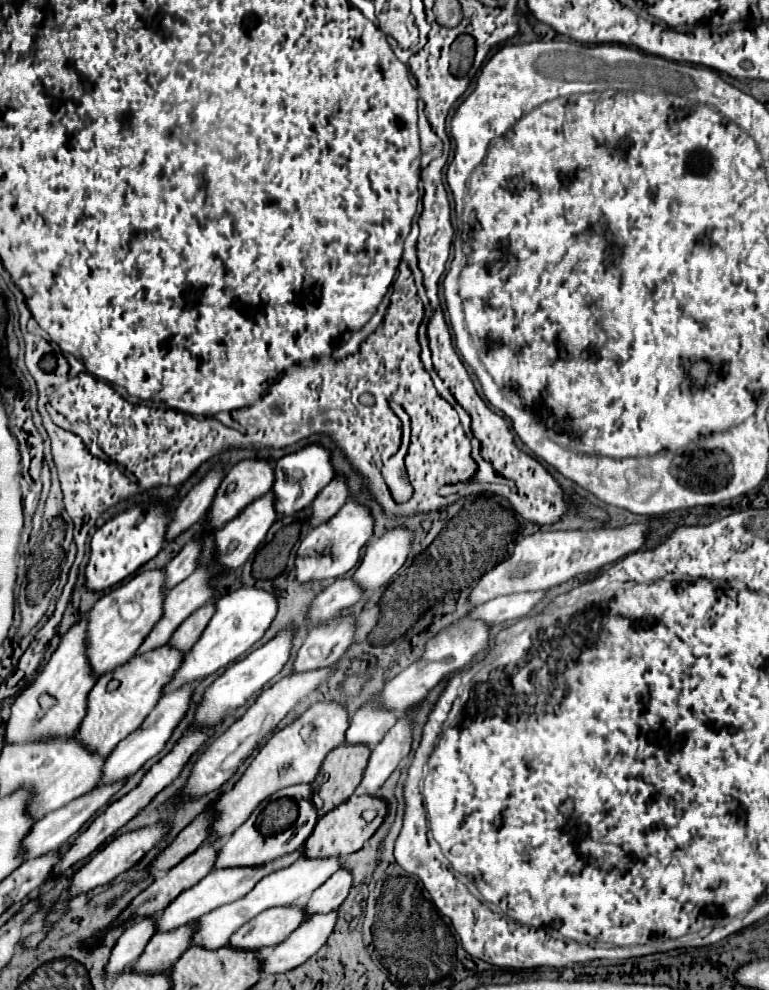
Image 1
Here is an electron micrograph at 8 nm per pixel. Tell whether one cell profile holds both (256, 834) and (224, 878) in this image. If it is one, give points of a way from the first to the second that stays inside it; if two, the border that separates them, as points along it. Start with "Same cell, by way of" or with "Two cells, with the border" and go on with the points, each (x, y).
Two cells, with the border (215, 868), (262, 865), (272, 861), (274, 858), (292, 853), (298, 849), (298, 846), (305, 844)

